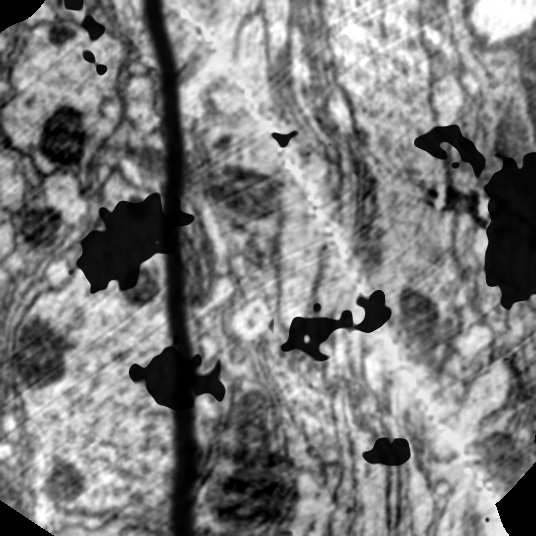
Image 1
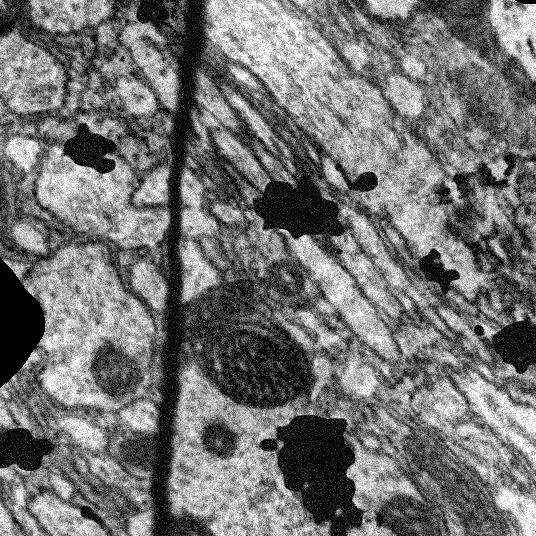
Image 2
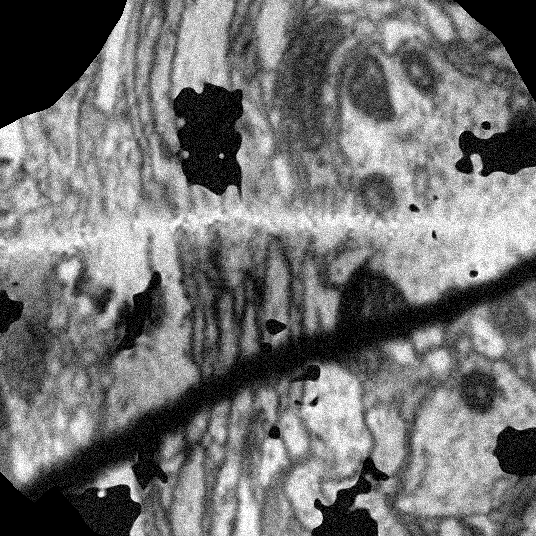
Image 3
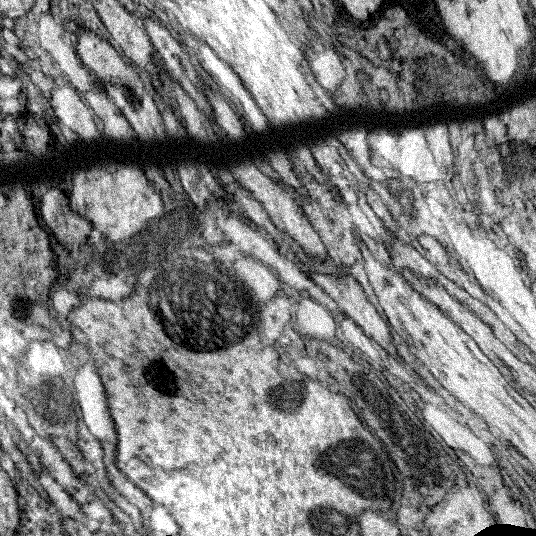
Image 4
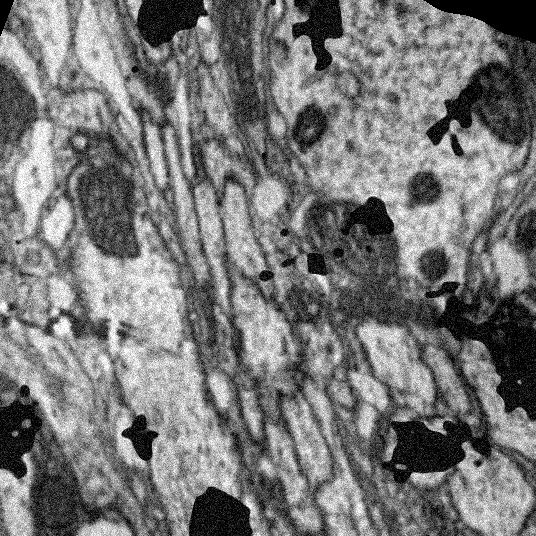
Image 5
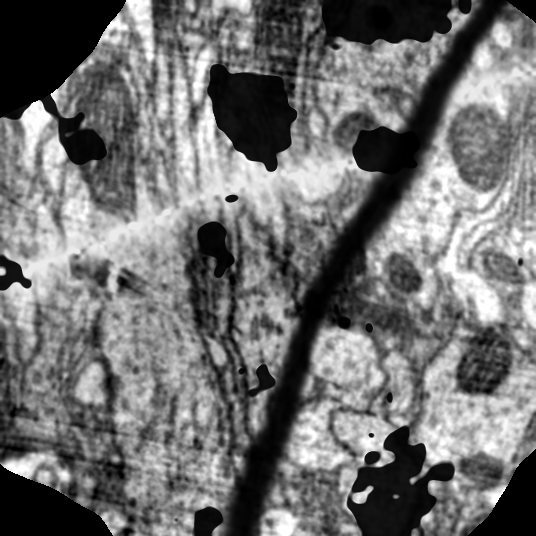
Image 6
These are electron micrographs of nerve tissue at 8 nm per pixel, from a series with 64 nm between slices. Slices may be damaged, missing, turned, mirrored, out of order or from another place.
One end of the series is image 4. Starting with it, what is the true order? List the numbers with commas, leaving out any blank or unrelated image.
4, 3, 2, 1, 5, 6

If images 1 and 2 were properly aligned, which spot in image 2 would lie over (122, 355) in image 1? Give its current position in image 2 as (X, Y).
(249, 497)

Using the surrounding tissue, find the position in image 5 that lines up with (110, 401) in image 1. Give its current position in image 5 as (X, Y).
(415, 71)

